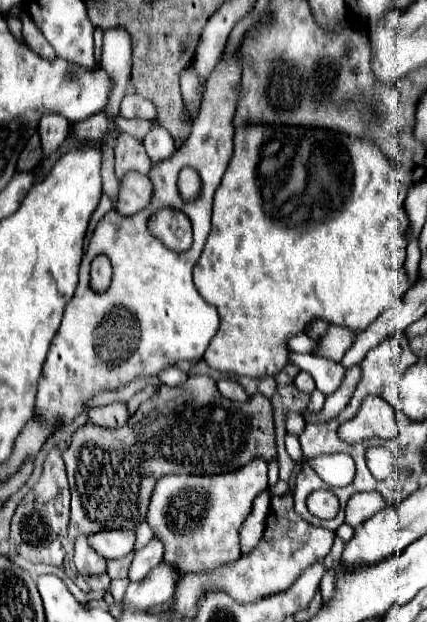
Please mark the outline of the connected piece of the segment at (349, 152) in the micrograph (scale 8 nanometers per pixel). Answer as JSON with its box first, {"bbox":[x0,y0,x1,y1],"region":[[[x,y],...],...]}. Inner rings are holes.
{"bbox":[193,126,411,380],"region":[[[245,126],[235,132],[235,154],[215,192],[211,234],[193,268],[197,292],[217,308],[221,318],[219,332],[211,340],[203,360],[221,374],[249,376],[255,380],[275,376],[289,362],[289,338],[301,334],[315,316],[361,332],[393,302],[399,302],[411,286],[403,268],[407,189],[400,185],[399,170],[391,164],[389,156],[371,140],[355,140],[325,128],[299,128],[295,142],[327,146],[311,150],[307,160],[295,160],[305,162],[303,172],[307,182],[301,186],[291,184],[291,196],[279,196],[279,202],[275,200],[271,204],[261,200],[255,172],[267,128]]]}

